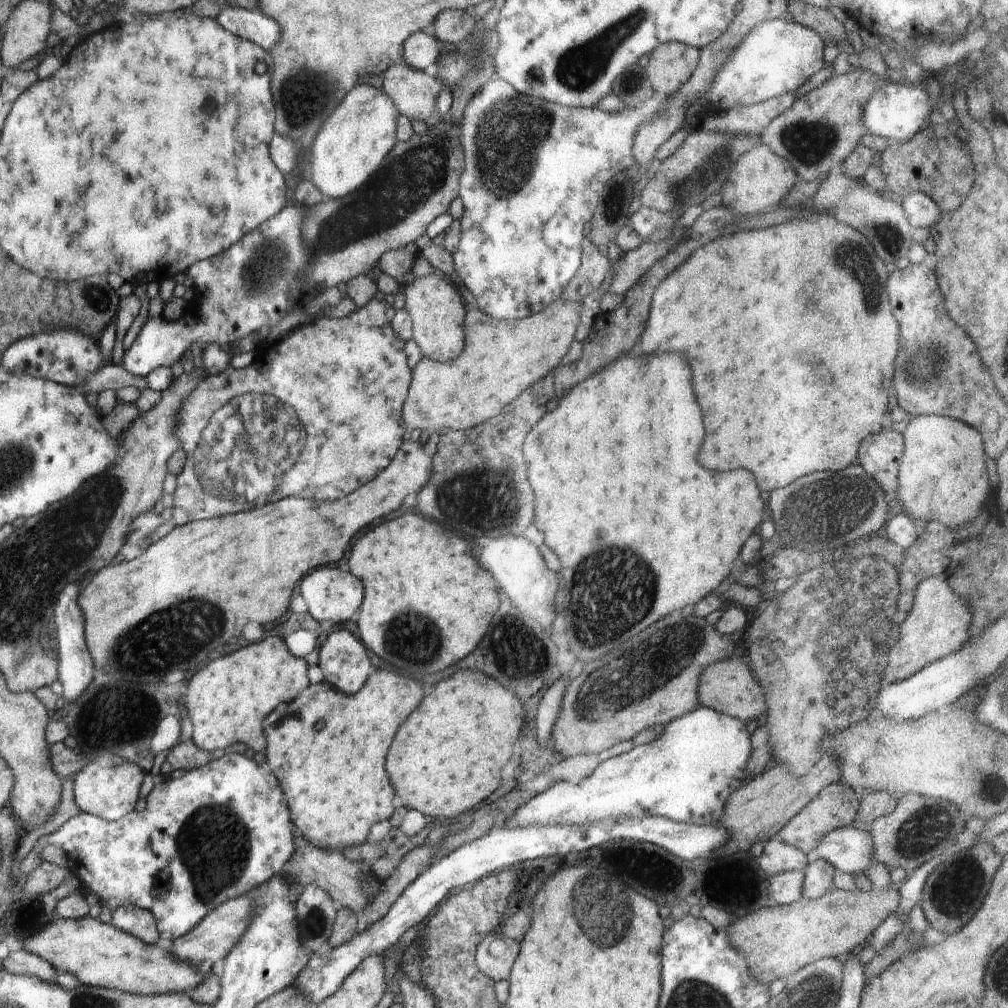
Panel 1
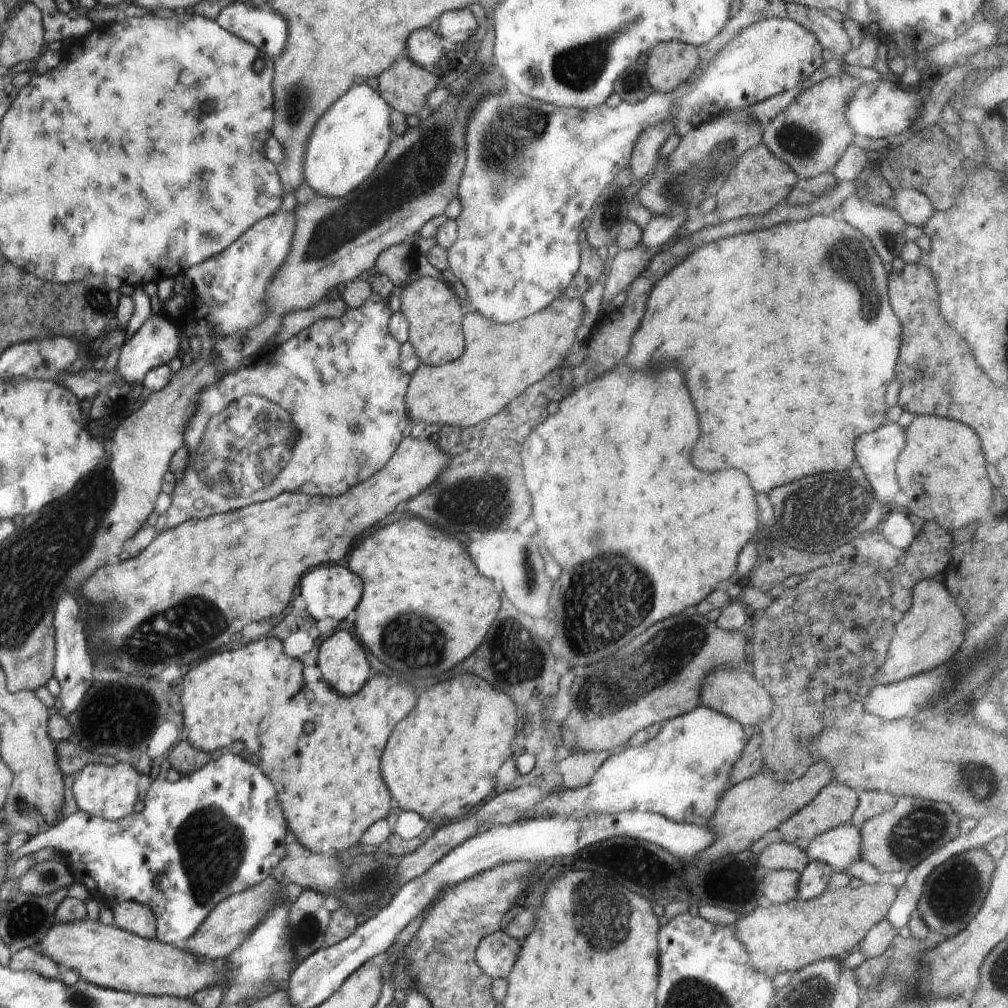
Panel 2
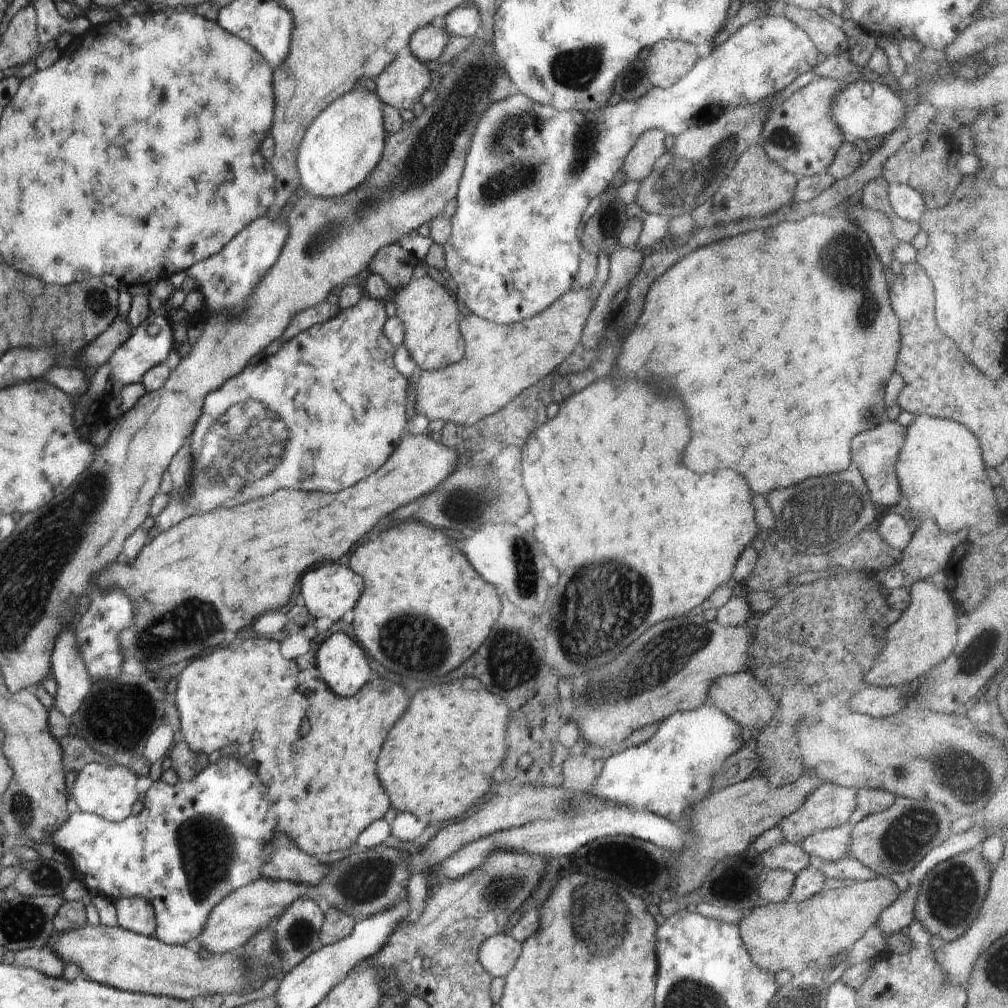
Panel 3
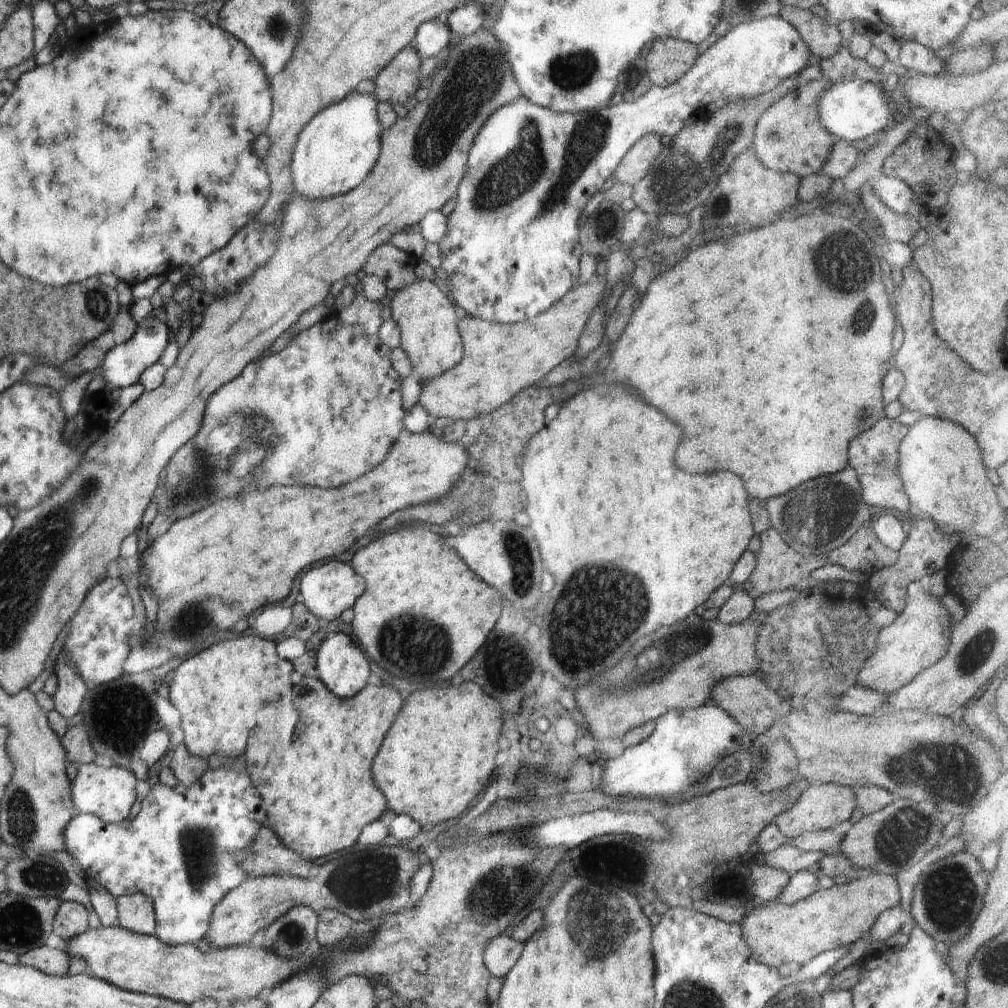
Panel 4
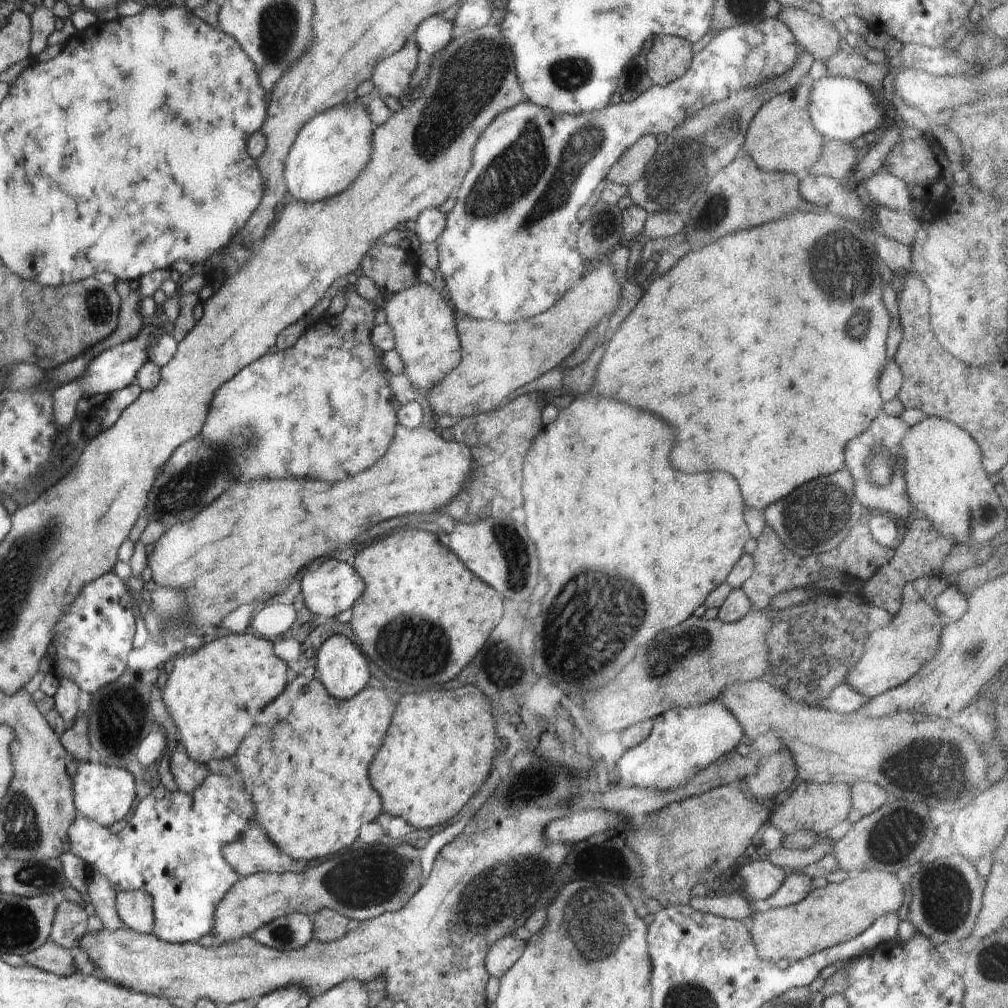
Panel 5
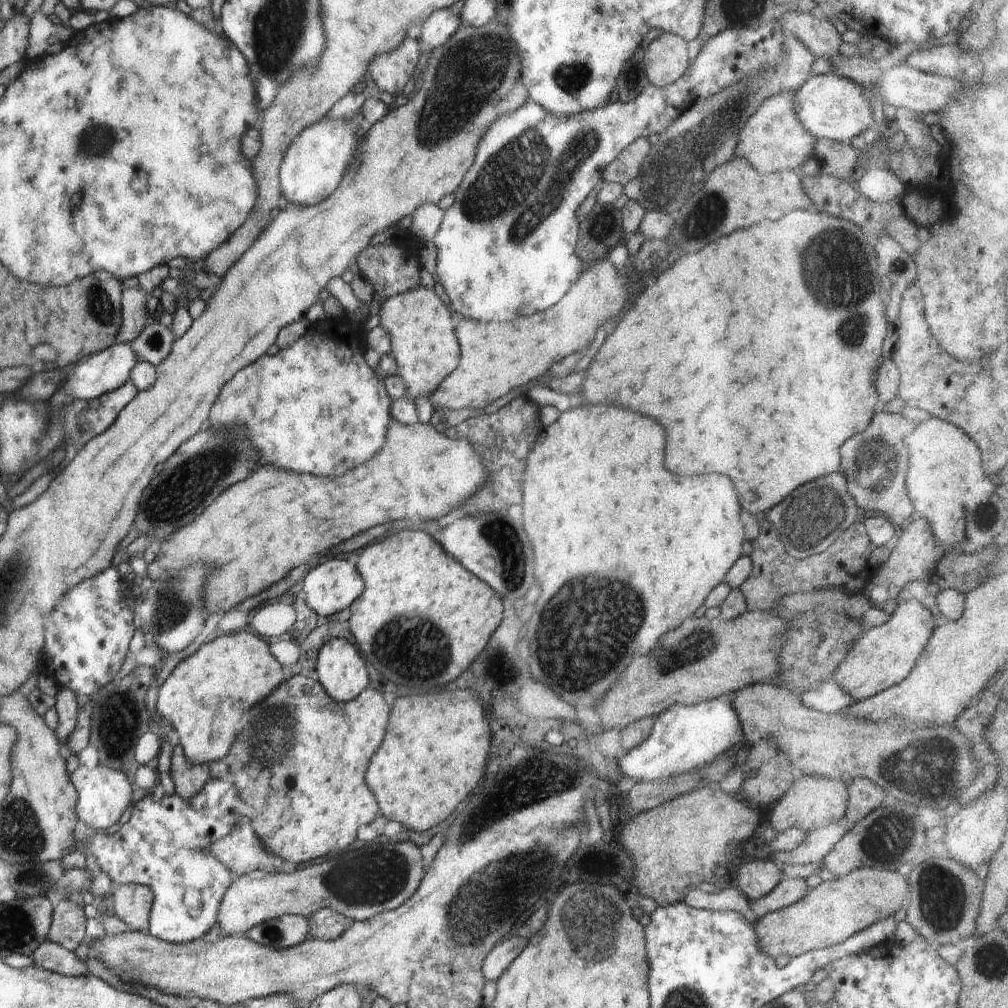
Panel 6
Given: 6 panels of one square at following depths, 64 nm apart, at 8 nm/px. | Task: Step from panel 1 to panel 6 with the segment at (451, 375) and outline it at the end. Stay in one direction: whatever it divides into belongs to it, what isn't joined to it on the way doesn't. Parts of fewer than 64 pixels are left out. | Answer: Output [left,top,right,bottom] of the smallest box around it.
[428,258,654,412]

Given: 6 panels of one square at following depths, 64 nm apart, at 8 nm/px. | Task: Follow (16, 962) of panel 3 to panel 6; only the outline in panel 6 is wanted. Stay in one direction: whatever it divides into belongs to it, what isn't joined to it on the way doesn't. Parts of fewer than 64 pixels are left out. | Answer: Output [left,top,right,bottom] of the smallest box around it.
[31,940,90,977]

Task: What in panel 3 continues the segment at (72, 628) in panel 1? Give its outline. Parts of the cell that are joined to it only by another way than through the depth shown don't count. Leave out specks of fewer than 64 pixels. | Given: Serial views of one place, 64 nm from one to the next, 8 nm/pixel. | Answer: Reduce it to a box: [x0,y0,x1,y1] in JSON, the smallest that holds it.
[52,627,93,718]

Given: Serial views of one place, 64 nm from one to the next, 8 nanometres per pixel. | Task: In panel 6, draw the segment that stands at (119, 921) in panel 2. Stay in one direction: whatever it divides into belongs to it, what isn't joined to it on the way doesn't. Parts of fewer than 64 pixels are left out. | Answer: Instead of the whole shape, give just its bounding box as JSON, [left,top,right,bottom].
[108,883,153,934]

